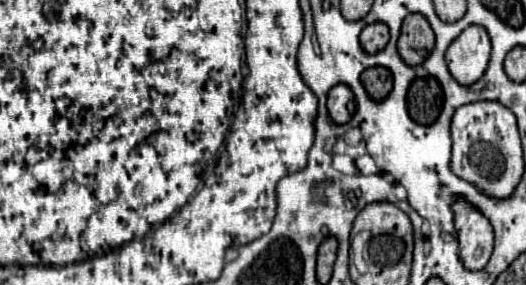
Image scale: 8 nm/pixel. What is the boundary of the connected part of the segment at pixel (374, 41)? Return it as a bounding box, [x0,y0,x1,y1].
[360,23,390,53]

